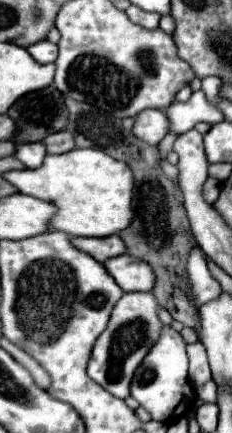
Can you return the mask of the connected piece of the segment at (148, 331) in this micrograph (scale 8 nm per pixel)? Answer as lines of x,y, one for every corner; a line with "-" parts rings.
125,292
113,308
107,330
99,336
99,340
93,346
87,374
113,396
121,400
127,398
135,366
141,364
147,350
159,338
161,326
163,324
157,318
157,302
151,292

